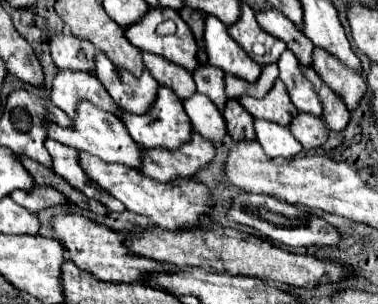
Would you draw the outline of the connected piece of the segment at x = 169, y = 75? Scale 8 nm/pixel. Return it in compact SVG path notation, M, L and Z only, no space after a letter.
M142 53L142 57L152 77L160 85L174 89L180 99L188 99L196 91L192 73L186 73L186 69L182 69L180 65L170 65L170 61L162 61L162 57L154 57L154 53Z

